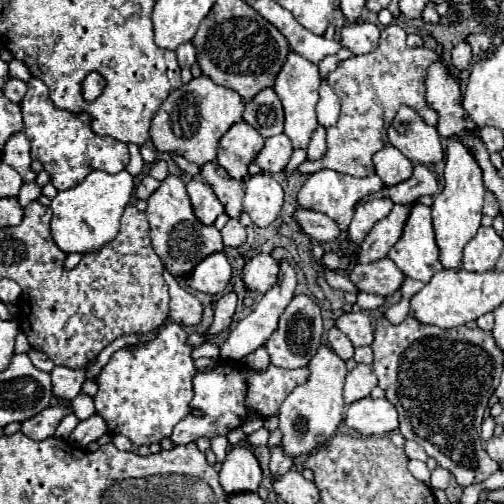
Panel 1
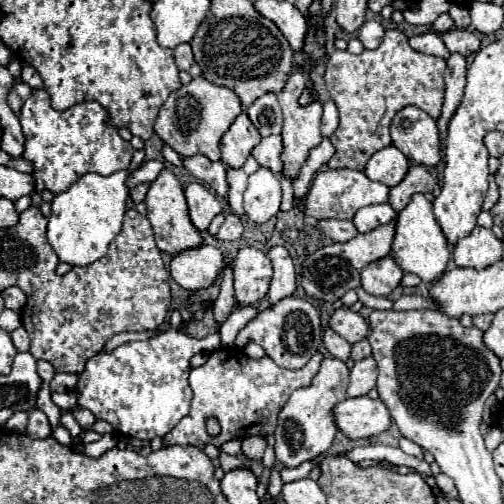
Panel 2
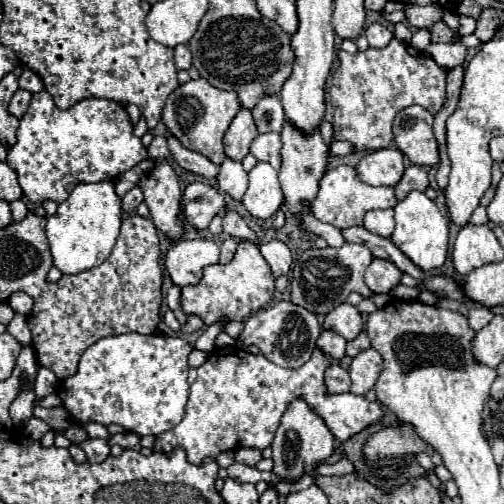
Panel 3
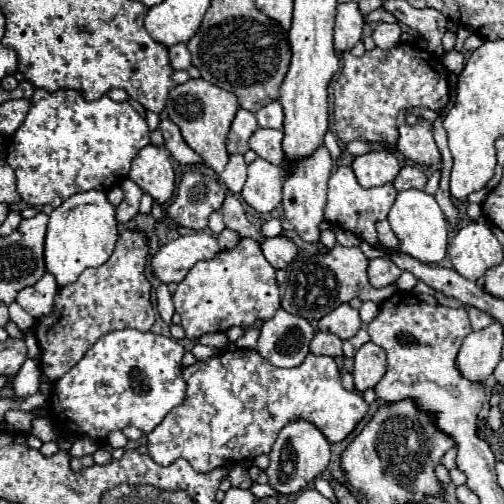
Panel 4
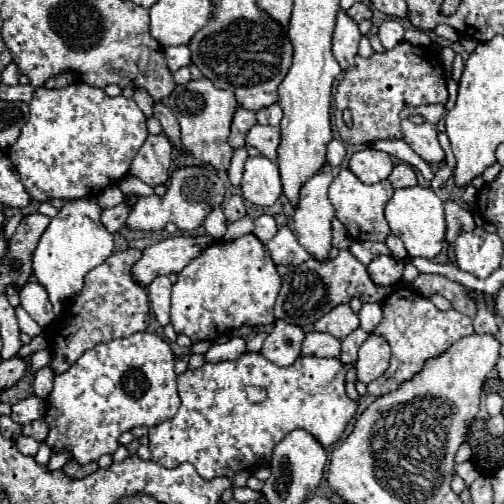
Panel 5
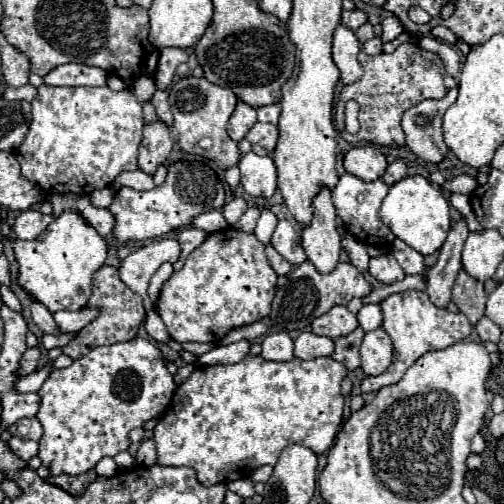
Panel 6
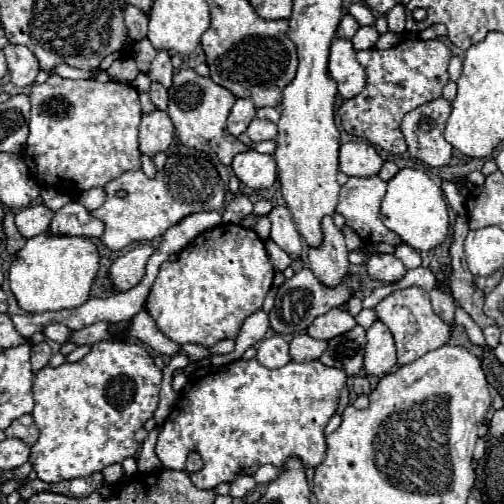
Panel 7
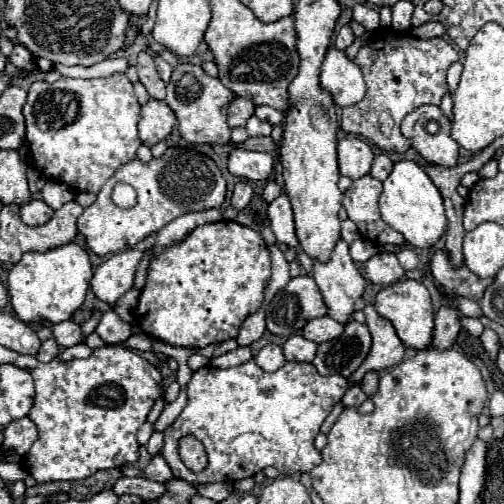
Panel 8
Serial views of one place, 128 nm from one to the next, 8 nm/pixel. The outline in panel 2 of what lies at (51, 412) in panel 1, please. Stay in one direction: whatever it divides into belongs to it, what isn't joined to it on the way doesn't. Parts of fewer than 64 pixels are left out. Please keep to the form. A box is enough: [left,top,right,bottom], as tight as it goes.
[26,410,50,438]

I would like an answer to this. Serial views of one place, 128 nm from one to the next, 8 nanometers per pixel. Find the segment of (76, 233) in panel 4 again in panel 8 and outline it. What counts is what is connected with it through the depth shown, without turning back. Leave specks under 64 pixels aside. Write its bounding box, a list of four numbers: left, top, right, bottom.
[8,242,92,324]

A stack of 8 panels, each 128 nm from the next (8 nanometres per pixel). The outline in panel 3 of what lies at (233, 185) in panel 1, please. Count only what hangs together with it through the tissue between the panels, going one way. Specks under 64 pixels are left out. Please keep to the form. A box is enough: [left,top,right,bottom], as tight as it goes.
[168,132,220,178]

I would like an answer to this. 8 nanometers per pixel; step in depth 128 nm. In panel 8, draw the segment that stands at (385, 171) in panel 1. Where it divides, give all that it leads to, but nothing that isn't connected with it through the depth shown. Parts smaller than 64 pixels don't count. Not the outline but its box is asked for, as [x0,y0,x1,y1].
[338,136,374,180]

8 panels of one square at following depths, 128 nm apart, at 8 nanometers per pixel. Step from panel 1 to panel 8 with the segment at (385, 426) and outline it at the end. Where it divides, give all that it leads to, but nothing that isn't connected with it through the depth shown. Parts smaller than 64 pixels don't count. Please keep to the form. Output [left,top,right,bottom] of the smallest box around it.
[160,360,346,486]

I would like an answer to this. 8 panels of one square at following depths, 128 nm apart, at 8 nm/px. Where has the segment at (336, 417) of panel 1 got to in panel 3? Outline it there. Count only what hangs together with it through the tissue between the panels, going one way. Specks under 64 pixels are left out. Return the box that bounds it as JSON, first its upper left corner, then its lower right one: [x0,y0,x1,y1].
[272,364,350,482]

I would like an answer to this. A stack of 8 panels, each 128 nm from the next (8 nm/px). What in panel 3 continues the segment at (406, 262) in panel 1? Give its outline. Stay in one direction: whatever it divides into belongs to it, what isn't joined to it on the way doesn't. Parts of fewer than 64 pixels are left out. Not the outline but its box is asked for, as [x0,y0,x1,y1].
[392,190,448,272]

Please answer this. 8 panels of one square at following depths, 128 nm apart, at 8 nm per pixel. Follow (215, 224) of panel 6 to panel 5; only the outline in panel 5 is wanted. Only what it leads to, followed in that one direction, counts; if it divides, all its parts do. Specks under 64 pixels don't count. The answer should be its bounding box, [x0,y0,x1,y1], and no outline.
[204,208,228,240]

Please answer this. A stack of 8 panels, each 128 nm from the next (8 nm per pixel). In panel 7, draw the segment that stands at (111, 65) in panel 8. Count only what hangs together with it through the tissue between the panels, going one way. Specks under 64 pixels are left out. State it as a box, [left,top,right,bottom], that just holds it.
[106,56,138,82]

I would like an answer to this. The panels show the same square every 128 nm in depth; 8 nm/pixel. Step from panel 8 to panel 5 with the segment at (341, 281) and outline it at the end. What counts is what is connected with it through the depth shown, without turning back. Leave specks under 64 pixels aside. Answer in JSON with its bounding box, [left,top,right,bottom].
[294,164,334,262]

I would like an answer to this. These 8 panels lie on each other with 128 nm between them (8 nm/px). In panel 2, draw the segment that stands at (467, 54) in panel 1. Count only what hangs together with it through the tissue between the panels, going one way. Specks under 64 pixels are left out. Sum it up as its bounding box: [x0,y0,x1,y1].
[436,54,466,138]

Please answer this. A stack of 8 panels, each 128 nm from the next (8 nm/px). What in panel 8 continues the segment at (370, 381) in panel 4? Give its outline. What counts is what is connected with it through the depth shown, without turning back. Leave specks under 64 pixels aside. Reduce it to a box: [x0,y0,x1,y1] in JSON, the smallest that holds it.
[348,304,406,384]

